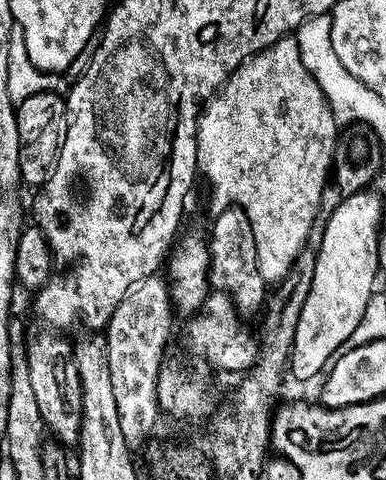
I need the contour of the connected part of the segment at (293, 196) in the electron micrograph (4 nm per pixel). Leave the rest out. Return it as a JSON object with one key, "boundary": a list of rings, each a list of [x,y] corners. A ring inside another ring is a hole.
{"boundary":[[[288,35],[277,39],[269,47],[265,47],[260,53],[244,59],[229,75],[229,79],[223,84],[223,88],[202,106],[199,114],[199,126],[195,132],[197,139],[197,163],[198,172],[207,176],[211,184],[211,205],[215,213],[225,211],[229,206],[236,205],[243,209],[245,215],[249,215],[249,223],[253,227],[253,239],[257,243],[257,267],[261,271],[261,279],[268,283],[278,283],[287,276],[291,266],[287,263],[287,245],[304,245],[307,242],[309,231],[315,222],[315,216],[319,210],[319,204],[323,198],[323,189],[327,186],[329,174],[333,168],[335,156],[335,143],[337,140],[337,122],[331,113],[329,103],[317,87],[313,75],[305,71],[305,63],[301,63],[301,51],[297,47],[294,36]]]}

